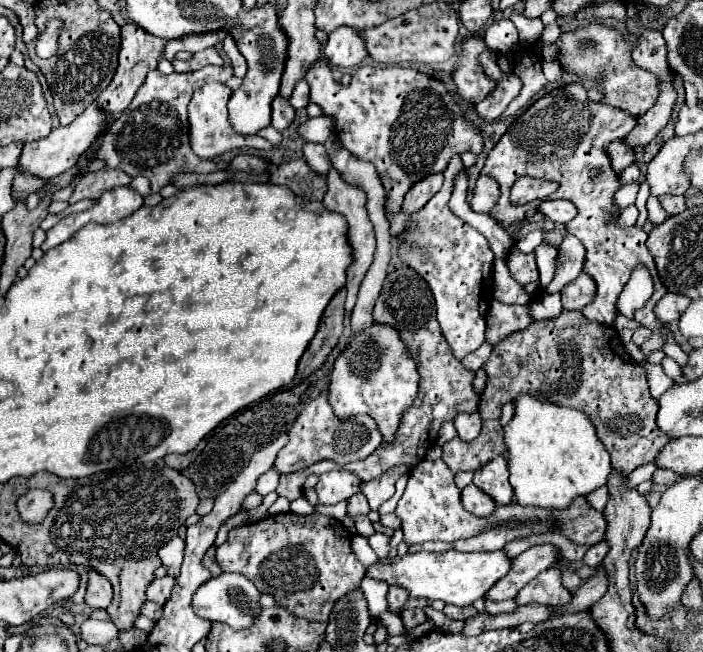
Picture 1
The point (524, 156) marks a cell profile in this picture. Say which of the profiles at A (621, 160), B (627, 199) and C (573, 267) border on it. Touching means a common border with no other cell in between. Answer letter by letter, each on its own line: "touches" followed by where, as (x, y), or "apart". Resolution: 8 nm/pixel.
A: touches (608, 155)
B: touches (612, 200)
C: touches (583, 245)

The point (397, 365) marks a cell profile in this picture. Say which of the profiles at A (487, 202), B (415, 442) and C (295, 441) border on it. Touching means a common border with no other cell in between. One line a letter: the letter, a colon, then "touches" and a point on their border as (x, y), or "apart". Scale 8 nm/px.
A: apart
B: touches (416, 370)
C: touches (353, 414)

